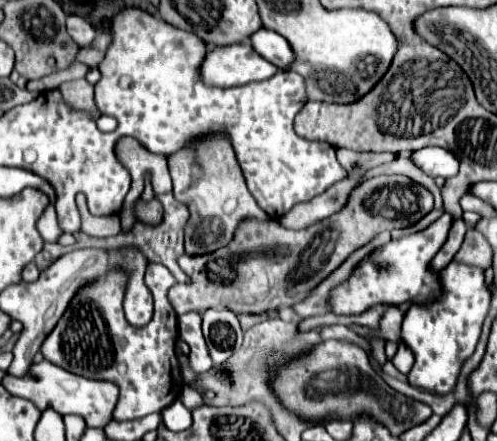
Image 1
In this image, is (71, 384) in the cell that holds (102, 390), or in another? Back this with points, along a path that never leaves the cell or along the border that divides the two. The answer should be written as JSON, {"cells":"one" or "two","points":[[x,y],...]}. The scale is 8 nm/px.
{"cells":"one","points":[[80,379]]}

